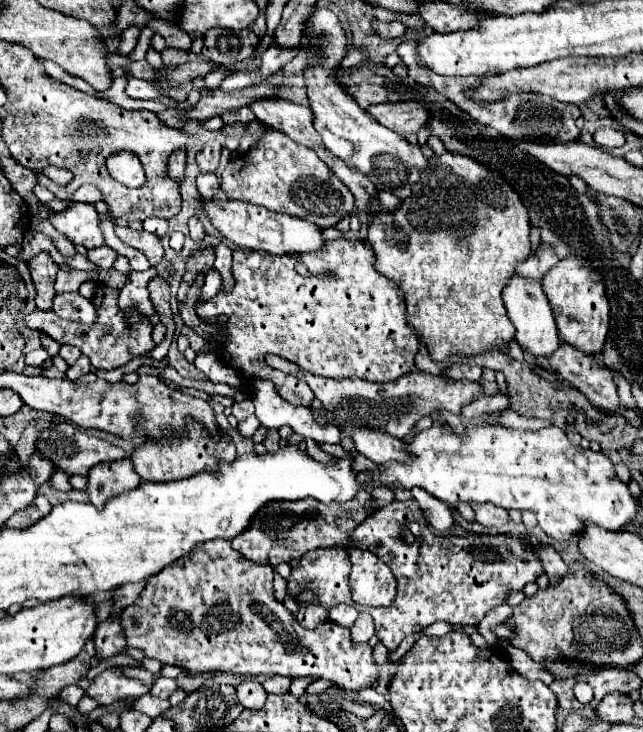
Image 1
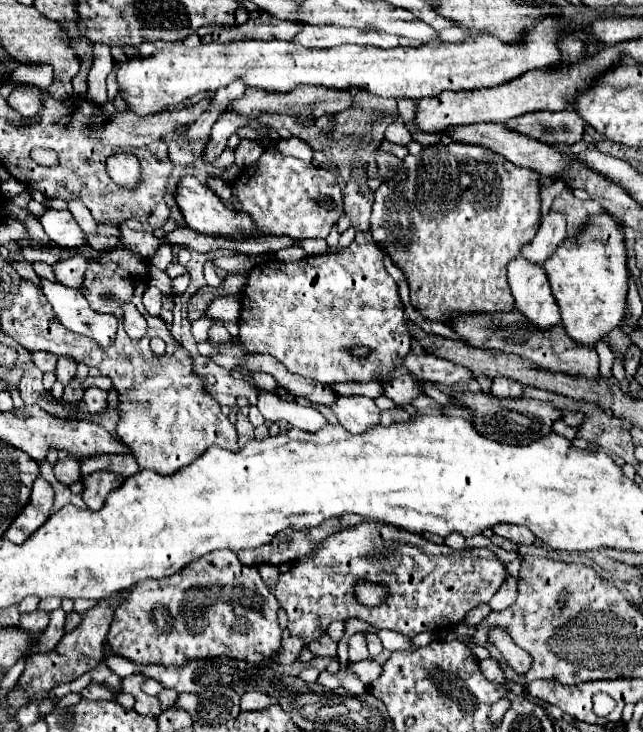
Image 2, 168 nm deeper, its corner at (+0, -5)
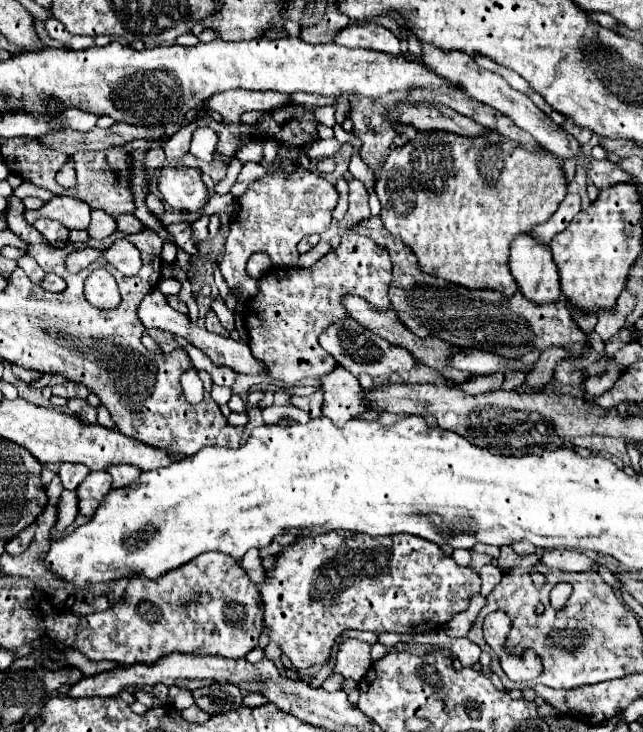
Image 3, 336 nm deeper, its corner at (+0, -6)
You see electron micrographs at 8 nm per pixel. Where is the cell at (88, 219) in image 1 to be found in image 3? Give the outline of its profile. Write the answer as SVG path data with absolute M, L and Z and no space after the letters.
M38 218L34 224L32 224L44 240L48 242L58 242L58 240L66 240L68 238L68 230L56 222L56 220L50 220L50 218Z

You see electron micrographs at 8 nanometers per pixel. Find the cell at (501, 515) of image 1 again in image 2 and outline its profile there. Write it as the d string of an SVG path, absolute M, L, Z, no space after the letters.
M498 523L492 527L492 531L496 535L502 535L514 543L524 543L524 545L532 545L534 543L534 535L528 527L522 527L522 525L506 525L506 523Z

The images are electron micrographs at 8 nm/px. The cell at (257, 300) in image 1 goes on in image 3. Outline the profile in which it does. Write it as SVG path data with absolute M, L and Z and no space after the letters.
M350 230L342 234L338 248L332 248L310 268L272 266L258 282L258 296L246 300L242 310L254 358L266 366L270 378L286 384L304 378L322 378L326 372L332 372L338 362L318 344L318 336L326 326L348 316L346 308L342 308L342 296L354 294L376 308L388 308L390 280L392 264L388 252L372 240L366 240L366 236L358 236Z

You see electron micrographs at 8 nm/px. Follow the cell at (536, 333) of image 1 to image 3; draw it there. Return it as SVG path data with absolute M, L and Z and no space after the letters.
M522 232L512 240L510 270L528 300L548 304L560 298L558 268L554 268L550 246L538 242L532 232Z

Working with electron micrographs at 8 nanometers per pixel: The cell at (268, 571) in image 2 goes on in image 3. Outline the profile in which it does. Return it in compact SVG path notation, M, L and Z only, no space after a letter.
M252 548L250 552L246 552L246 556L242 556L242 560L240 560L240 566L246 570L248 578L254 584L260 584L264 580L264 568L262 568L262 562L260 562L260 550Z

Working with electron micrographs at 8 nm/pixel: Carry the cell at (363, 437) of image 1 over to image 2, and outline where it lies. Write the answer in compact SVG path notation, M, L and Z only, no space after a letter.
M338 395L334 407L330 409L336 413L340 425L352 435L362 435L380 423L380 409L376 407L374 399L368 397Z

